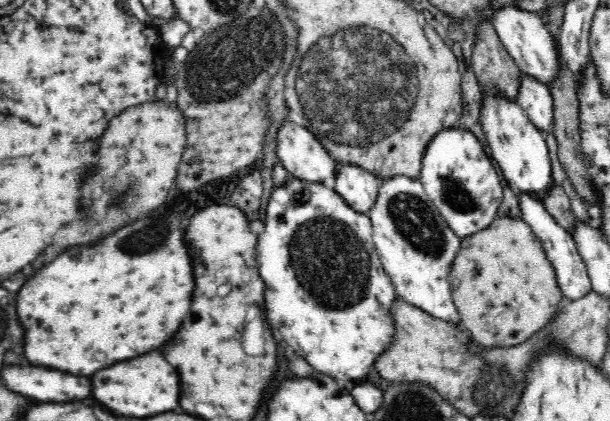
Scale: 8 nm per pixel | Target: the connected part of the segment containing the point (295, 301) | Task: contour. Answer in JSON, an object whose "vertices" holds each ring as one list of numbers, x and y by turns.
{"vertices":[[291,177,287,181,285,187,275,187,273,195,269,197,269,202,264,217,263,233,258,235,257,247,255,247,255,256,257,256,257,269,261,273,261,278,265,282,265,307,267,307,267,321,271,323,271,329,275,333,281,335,281,339,293,347,293,351,299,357,305,359,311,367,317,369,323,375,329,377,341,377,341,382,346,380,356,383,363,383,369,373,375,377,374,365,377,359,389,351,389,347,393,345,393,339,397,335,397,326,395,326,395,318,393,318,393,305,395,299,398,299,396,289,387,272,384,270,383,264,378,257,373,239,372,223,370,216,363,215,353,211,351,207,341,199,340,195,333,190,331,185,321,185,320,183,303,183,300,179]]}

